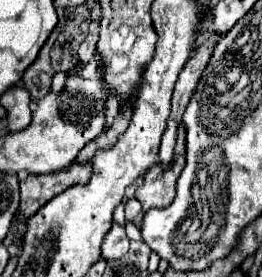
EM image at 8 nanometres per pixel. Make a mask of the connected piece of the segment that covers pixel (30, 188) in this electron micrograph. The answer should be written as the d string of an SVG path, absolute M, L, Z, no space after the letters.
M73 163L69 165L69 169L49 175L29 175L25 181L21 181L21 205L19 205L21 215L25 219L33 217L35 211L39 211L55 195L63 193L73 185L85 185L89 177L91 177L89 163L87 165Z

